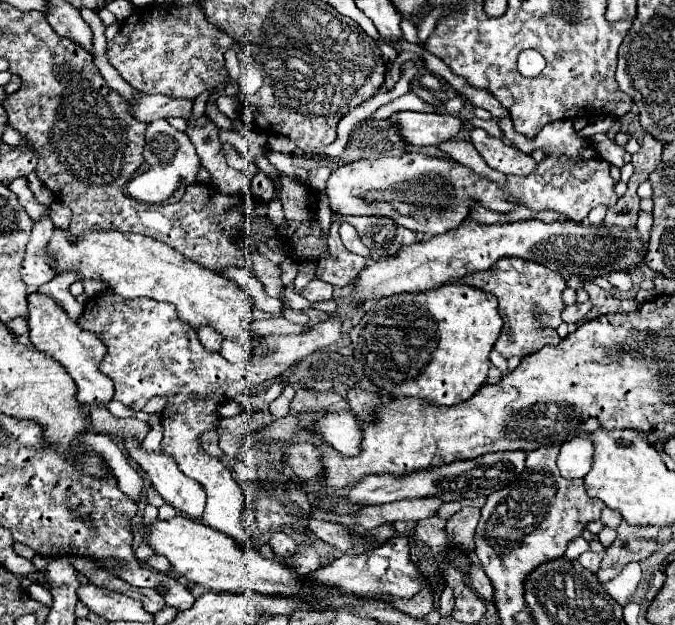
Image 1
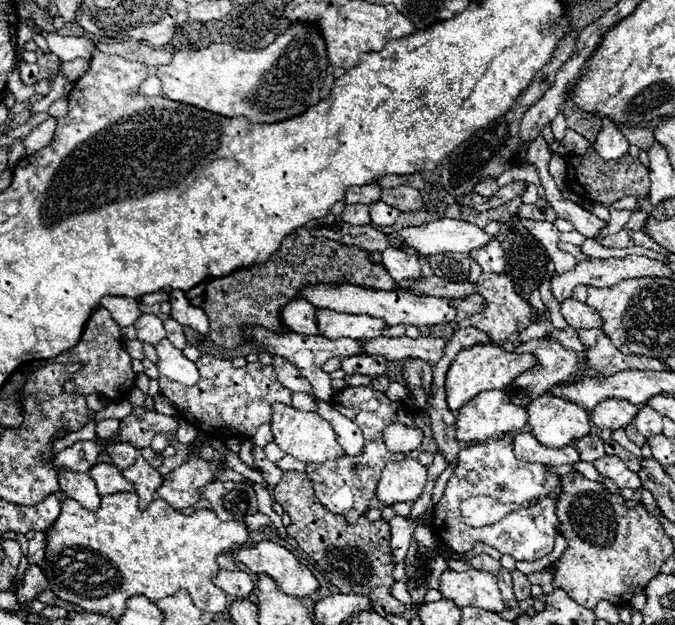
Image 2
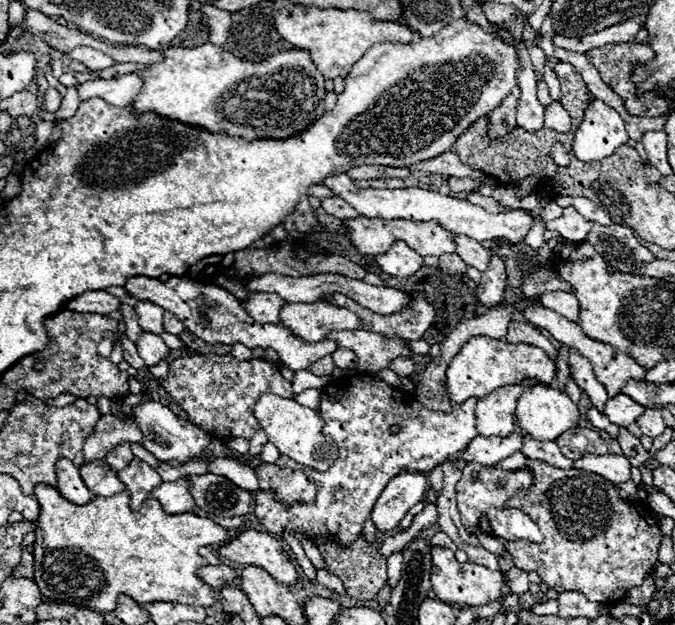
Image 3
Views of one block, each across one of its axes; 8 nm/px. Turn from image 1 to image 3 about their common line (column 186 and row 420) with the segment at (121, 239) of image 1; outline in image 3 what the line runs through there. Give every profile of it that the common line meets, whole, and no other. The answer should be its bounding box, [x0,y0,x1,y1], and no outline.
[254,394,338,470]

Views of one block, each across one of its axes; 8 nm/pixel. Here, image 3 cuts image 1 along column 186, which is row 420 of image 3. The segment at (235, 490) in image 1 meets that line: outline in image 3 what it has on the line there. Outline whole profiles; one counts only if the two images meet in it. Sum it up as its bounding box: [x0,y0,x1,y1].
[256,376,478,546]

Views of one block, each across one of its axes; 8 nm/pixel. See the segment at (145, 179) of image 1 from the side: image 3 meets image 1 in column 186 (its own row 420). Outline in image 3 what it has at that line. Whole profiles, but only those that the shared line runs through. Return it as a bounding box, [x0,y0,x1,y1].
[134,400,212,464]

